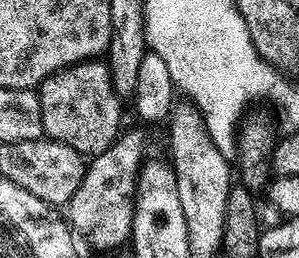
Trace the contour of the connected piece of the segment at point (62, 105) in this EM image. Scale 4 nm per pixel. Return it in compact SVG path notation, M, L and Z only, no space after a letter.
M102 59L69 65L43 79L36 89L40 99L43 134L51 141L68 143L68 147L83 155L102 153L117 140L123 128L122 101L114 86L110 66Z

